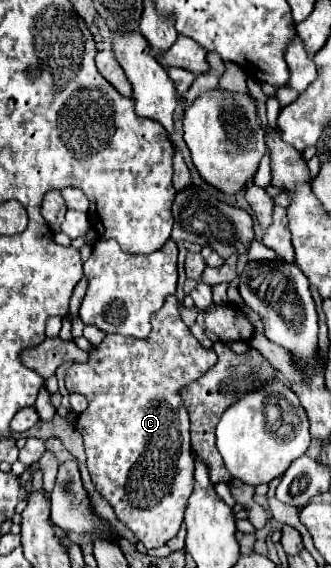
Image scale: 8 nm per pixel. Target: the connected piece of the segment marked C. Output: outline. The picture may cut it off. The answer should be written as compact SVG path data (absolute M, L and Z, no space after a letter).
M171 295L167 297L163 309L159 309L155 313L155 317L151 317L151 325L153 325L153 331L149 333L147 339L135 339L135 337L125 337L125 335L107 335L105 341L99 345L99 347L93 347L89 349L89 359L85 363L73 363L67 373L65 373L65 387L69 391L77 391L81 395L85 395L89 407L79 415L75 417L75 429L83 435L83 445L85 445L85 455L87 455L87 467L89 467L89 473L95 481L95 485L99 487L99 491L103 493L103 497L113 505L117 517L127 523L129 529L133 529L139 537L139 541L147 547L147 549L155 549L155 547L161 547L165 545L171 537L177 535L181 523L183 523L183 507L193 491L193 451L191 451L191 443L189 443L189 415L187 415L187 409L181 401L181 389L193 381L193 379L199 379L209 367L215 365L217 361L217 355L213 349L205 349L189 331L185 331L185 323L181 321L179 317L179 311L177 311L177 297Z

